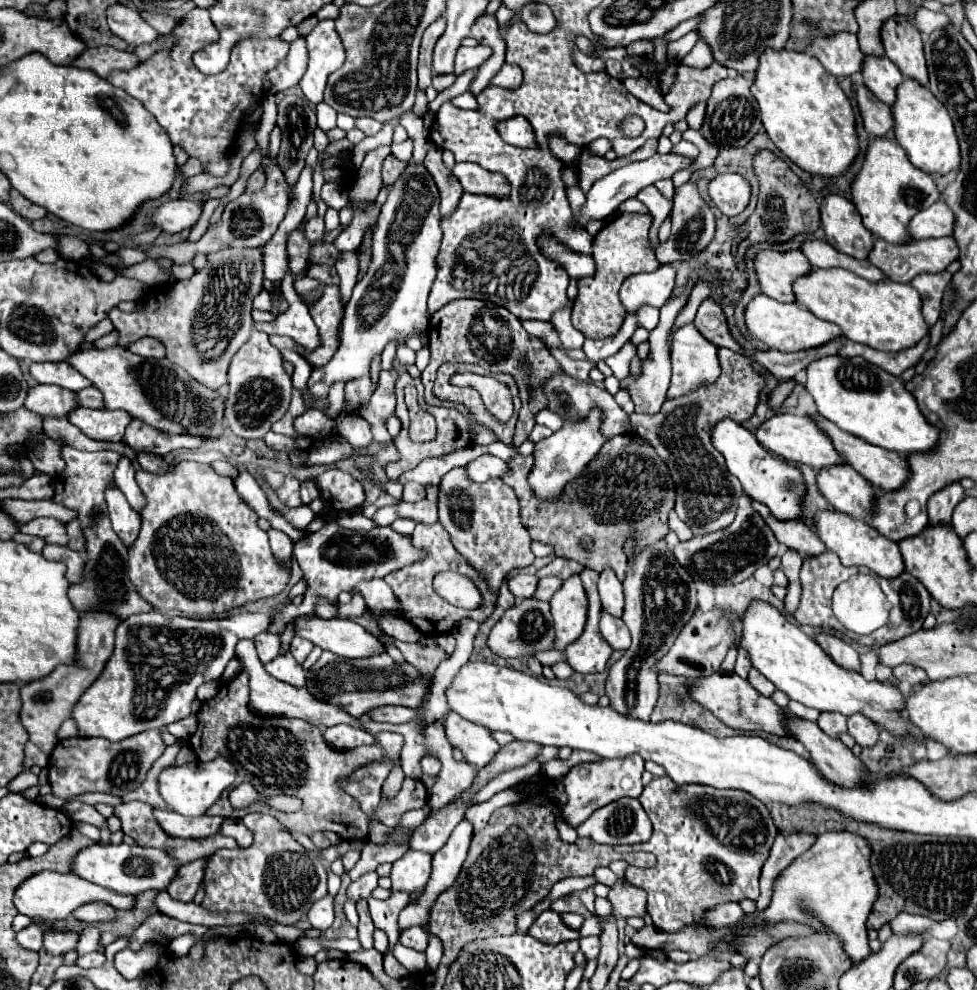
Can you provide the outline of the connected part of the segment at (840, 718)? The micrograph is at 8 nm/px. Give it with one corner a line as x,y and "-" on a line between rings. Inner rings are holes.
822,712
818,718
818,726
832,738
838,738
842,732
848,732
848,716
838,712

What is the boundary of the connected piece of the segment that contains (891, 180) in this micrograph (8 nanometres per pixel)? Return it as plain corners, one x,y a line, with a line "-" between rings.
870,136
864,154
864,164
852,182
852,202
856,204
864,226
886,242
906,242
906,226
910,218
922,208
934,204
940,196
936,182
930,174
910,166
906,152
890,136

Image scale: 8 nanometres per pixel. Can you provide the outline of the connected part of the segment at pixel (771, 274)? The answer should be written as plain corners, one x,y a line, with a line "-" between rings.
760,250
754,258
754,272
758,276
758,284
762,294
778,300
778,302
794,302
792,282
798,274
806,274
812,270
810,262
806,262
800,250

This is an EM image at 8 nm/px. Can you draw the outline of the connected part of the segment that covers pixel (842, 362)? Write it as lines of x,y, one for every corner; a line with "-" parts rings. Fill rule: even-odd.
834,354
810,362
806,366
804,388
812,394
816,408
824,418
870,444
906,456
910,452
924,452
938,440
938,428
930,426
920,414
916,400
904,388
904,382
860,356
844,358

